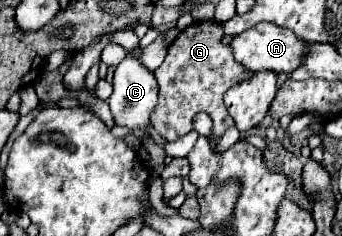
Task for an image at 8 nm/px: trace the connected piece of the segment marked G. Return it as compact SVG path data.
M197 20L177 34L163 64L155 70L159 82L159 102L155 106L155 112L151 114L151 124L165 140L173 142L185 136L187 132L191 132L193 116L197 112L207 112L213 120L209 144L213 152L219 152L213 140L219 140L221 134L233 126L233 120L223 104L223 96L227 88L251 78L251 72L231 56L231 46L221 44L223 36L225 32L220 22Z

